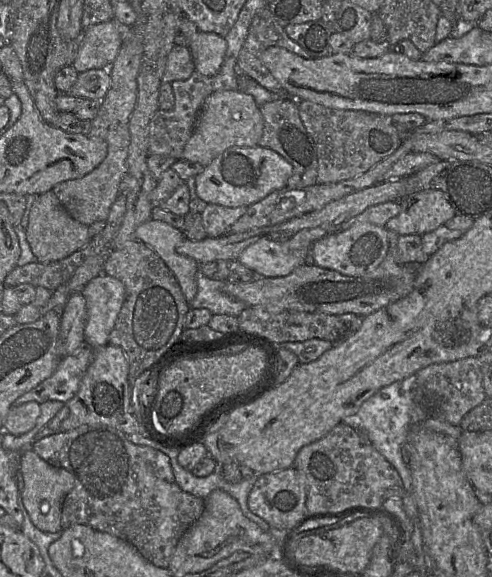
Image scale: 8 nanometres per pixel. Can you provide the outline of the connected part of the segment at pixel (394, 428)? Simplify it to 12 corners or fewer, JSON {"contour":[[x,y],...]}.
{"contour":[[401,381],[381,388],[342,423],[369,439],[396,469],[411,474],[401,447],[413,400]]}

